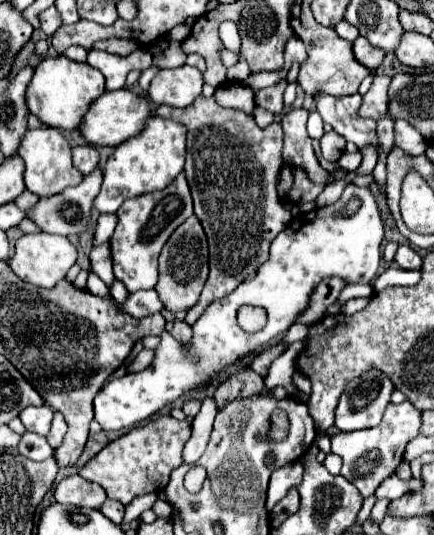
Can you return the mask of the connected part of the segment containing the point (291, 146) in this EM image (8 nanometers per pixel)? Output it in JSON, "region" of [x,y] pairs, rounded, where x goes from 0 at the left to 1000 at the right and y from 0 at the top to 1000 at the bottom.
{"region":[[[671,204],[661,215],[652,215],[647,237],[652,237],[652,297],[661,308],[694,312],[707,331],[726,342],[763,342],[763,327],[735,308],[721,275],[717,256],[707,252],[707,204]]]}

